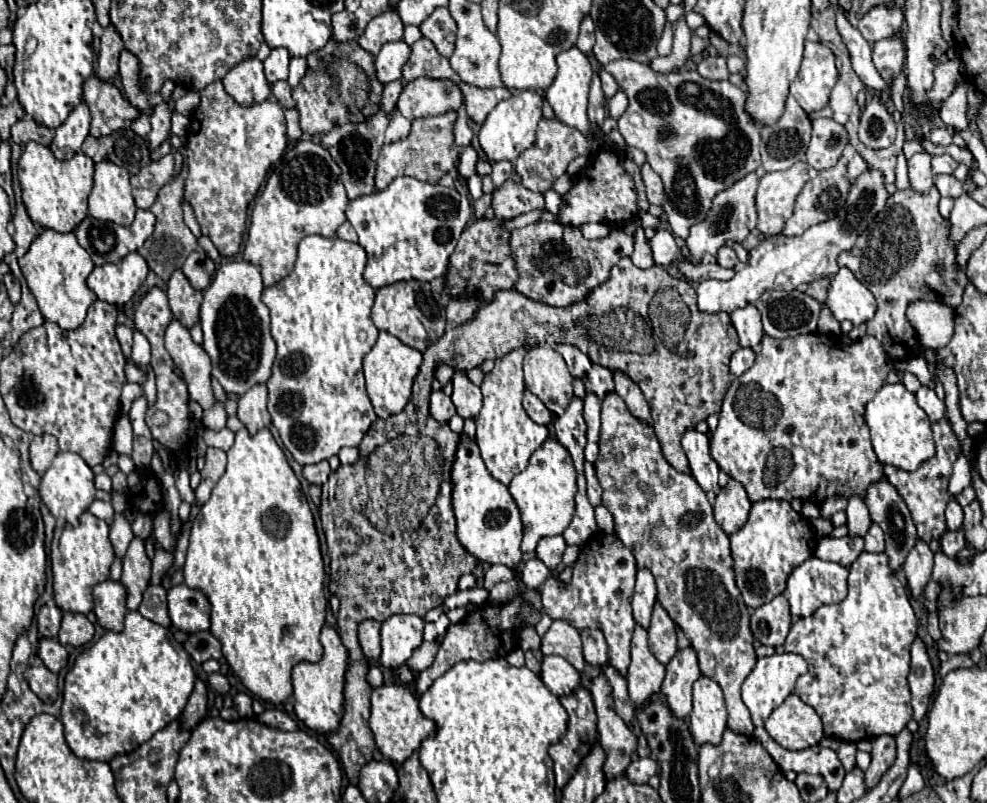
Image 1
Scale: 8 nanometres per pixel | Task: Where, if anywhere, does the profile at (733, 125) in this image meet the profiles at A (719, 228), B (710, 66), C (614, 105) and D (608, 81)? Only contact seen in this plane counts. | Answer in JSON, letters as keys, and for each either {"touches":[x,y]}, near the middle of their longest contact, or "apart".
{"A":{"touches":[714,198]},"B":{"touches":[707,77]},"C":{"touches":[628,101]},"D":{"touches":[612,75]}}

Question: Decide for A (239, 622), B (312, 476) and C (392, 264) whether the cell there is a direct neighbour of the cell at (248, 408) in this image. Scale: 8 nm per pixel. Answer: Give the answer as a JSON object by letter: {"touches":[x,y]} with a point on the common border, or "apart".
{"A":{"touches":[256,432]},"B":"apart","C":"apart"}

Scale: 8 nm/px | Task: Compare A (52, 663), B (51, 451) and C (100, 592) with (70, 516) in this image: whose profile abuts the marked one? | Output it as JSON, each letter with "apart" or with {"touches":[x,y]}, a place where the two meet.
{"A":"apart","B":{"touches":[50,464]},"C":"apart"}

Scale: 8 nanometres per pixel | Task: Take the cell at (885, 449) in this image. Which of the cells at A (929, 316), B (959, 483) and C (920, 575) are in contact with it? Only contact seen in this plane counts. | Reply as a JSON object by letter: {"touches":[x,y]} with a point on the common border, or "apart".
{"A":"apart","B":"apart","C":"apart"}

